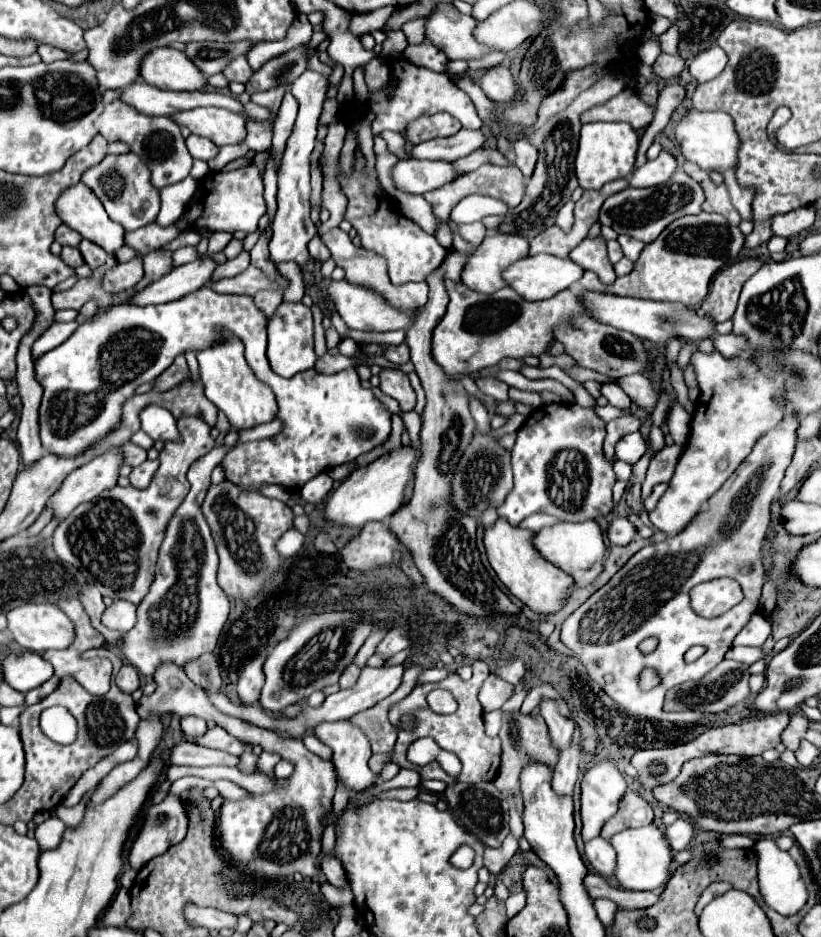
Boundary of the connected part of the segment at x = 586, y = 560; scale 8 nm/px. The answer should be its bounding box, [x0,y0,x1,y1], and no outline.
[536,520,606,588]

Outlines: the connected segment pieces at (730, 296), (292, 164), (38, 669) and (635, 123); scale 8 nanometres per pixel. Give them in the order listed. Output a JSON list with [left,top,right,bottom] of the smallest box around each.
[[702,260,762,322],[270,70,330,268],[2,652,54,692],[581,86,652,130]]

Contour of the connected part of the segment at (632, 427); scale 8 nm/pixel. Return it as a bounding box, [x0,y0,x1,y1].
[604,415,640,460]

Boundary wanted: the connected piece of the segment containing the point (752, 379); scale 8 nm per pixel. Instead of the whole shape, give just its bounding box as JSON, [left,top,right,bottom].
[650,350,784,536]

